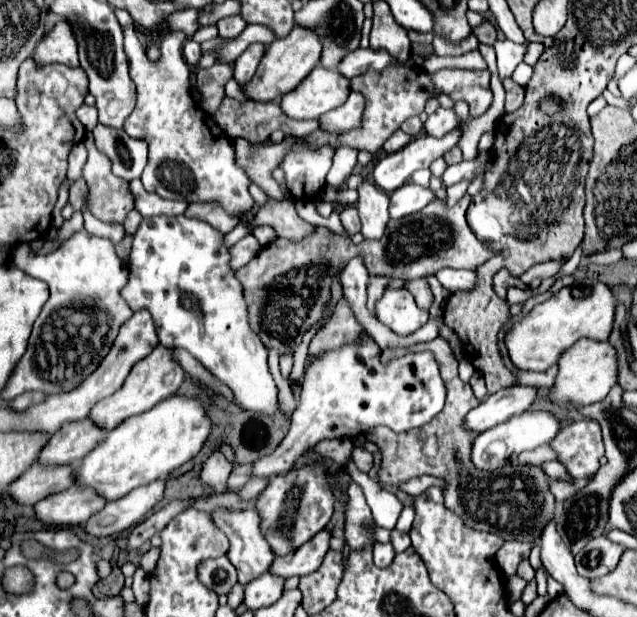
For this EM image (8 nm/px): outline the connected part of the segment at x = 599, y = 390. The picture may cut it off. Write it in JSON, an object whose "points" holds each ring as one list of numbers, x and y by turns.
{"points":[[590,338,578,340,574,346,566,348,558,360,558,374,554,386,548,390,552,404,560,408,582,408,606,398,612,386,616,386,616,350,608,342,596,342]]}

